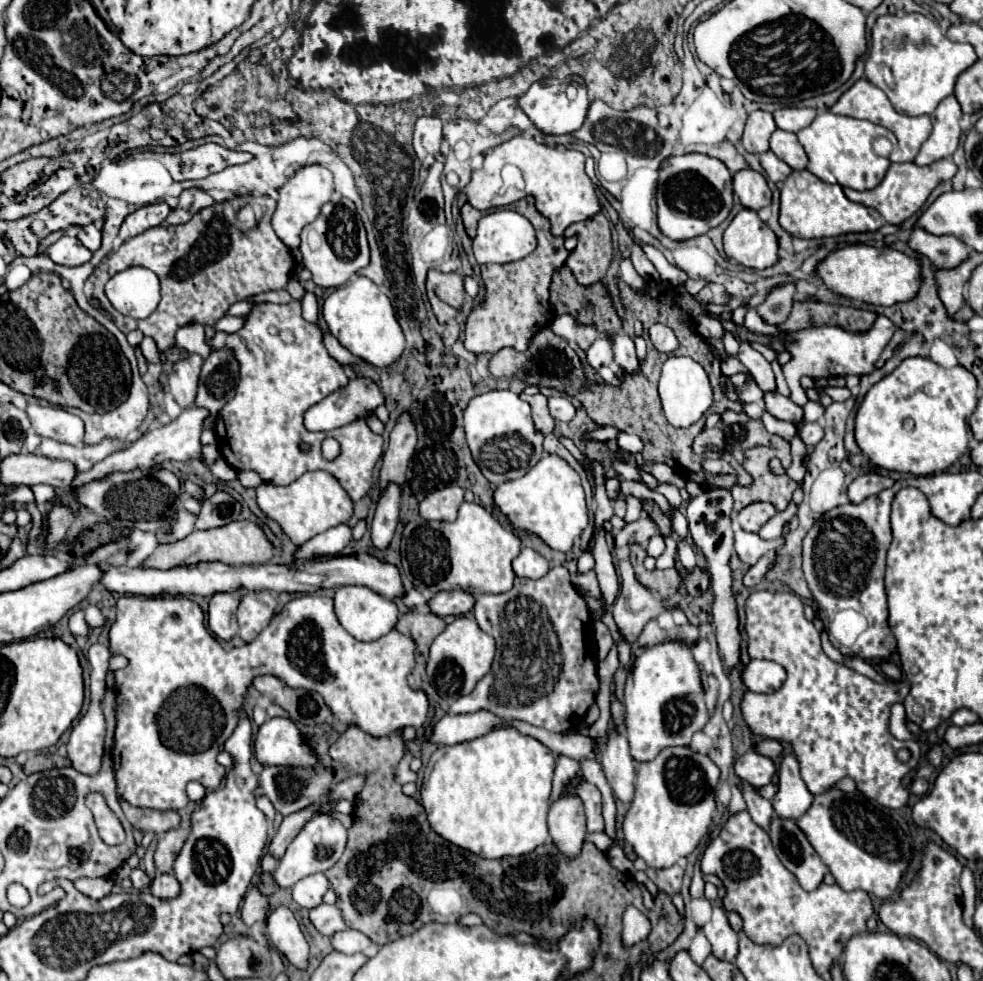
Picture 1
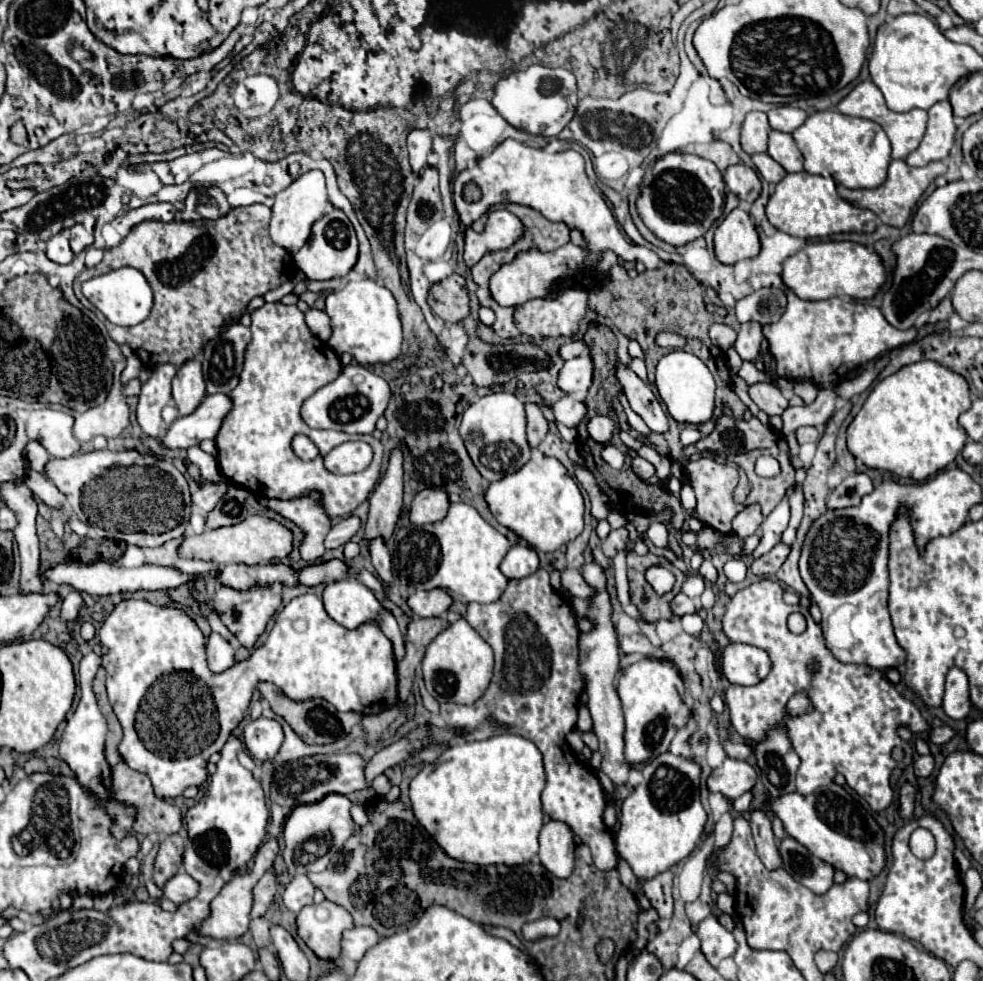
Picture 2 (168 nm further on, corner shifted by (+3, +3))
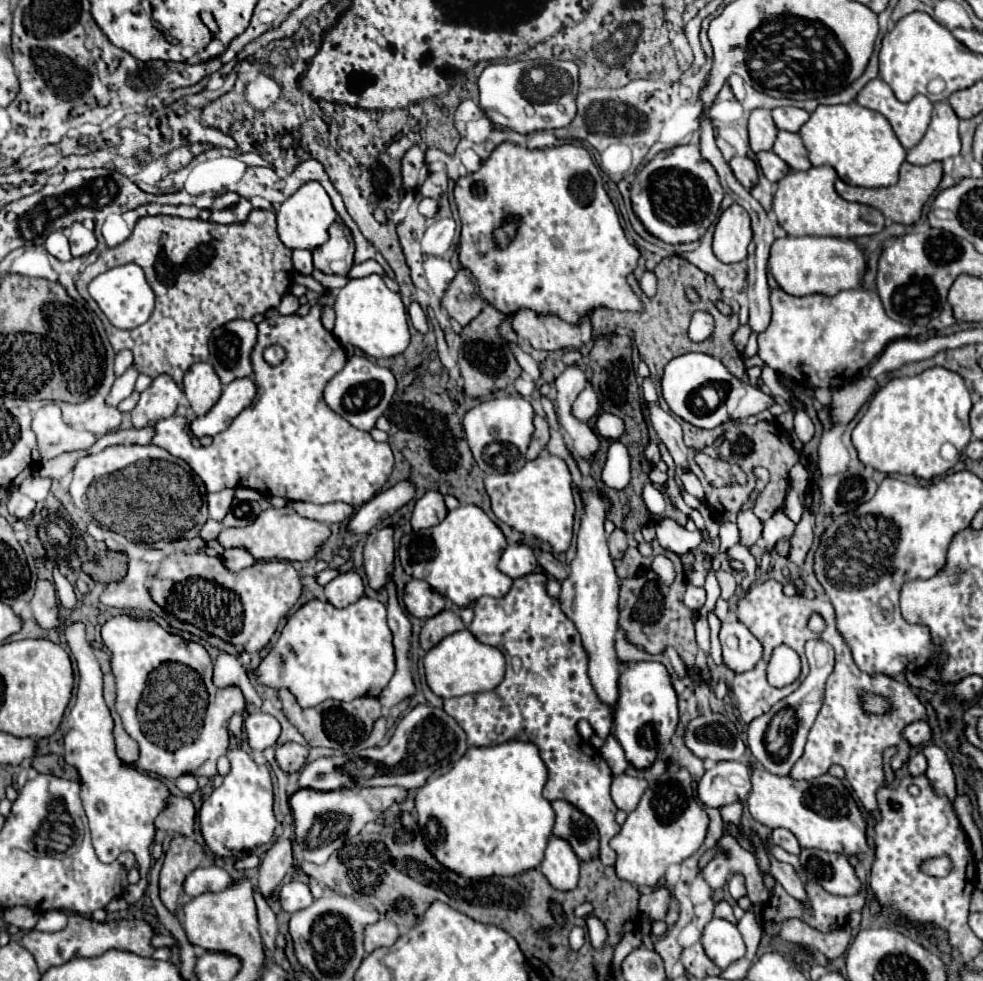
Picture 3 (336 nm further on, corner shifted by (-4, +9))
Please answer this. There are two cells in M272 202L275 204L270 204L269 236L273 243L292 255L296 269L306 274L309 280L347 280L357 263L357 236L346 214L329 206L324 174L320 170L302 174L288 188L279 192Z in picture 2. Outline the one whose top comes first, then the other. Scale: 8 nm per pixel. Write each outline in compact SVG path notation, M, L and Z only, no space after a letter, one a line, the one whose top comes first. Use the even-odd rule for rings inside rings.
M311 170L297 177L288 188L279 192L273 199L272 216L269 224L271 241L285 248L289 255L297 255L299 249L308 243L312 227L329 209L326 180L320 170Z
M329 206L326 214L312 227L308 243L299 249L297 255L292 255L292 258L296 269L306 274L309 280L327 281L339 278L345 281L357 263L358 253L357 236L349 218L342 210Z

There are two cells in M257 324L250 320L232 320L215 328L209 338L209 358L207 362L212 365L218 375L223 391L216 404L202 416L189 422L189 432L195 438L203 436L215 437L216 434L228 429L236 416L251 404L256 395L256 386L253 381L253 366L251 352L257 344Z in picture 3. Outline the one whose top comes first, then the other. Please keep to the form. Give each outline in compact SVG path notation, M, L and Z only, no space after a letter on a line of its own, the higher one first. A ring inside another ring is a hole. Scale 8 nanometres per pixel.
M232 320L215 328L209 338L209 358L220 383L253 377L251 352L257 344L257 324L250 320Z
M253 377L233 380L223 385L223 391L216 404L202 416L189 422L189 432L195 438L215 437L228 429L236 416L251 404L256 395Z

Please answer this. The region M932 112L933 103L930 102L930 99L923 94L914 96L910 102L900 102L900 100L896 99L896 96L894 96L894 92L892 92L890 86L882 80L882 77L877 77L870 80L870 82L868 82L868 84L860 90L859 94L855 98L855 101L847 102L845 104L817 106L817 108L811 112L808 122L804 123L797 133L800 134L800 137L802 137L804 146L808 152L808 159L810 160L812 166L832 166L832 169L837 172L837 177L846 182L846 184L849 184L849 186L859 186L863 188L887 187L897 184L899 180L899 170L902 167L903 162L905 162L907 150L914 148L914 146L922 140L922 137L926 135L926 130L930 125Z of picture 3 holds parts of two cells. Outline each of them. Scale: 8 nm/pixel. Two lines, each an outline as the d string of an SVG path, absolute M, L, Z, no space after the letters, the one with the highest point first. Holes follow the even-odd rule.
M882 77L870 80L870 82L860 90L855 98L855 102L858 102L860 106L864 106L864 108L880 112L882 116L888 119L896 137L898 137L900 144L904 146L905 150L914 148L914 146L922 140L922 137L926 135L926 130L930 125L933 112L933 103L923 94L914 96L910 102L900 102L900 100L896 99L896 96L894 96L894 92L892 92L890 86L882 80Z
M855 101L819 105L797 133L802 137L812 166L832 166L837 177L849 186L887 187L899 180L899 170L905 162L907 150L880 112L864 108Z

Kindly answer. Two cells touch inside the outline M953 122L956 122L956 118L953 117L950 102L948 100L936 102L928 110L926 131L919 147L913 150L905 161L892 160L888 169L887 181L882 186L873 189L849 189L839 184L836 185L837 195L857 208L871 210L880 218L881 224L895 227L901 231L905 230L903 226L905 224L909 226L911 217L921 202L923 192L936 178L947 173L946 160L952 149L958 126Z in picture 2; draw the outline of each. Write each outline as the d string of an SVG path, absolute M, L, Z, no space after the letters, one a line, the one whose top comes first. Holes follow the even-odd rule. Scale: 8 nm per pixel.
M948 100L933 104L928 110L925 135L919 147L907 156L906 164L922 167L934 161L946 162L957 132L958 124L953 122L956 122L956 118Z
M892 160L888 169L887 181L882 186L873 189L849 189L839 184L836 185L837 195L857 208L871 210L880 218L881 224L903 231L905 224L909 226L911 217L921 202L923 192L936 178L947 173L947 170L948 166L944 161L934 161L922 167L912 167L907 165L904 160Z

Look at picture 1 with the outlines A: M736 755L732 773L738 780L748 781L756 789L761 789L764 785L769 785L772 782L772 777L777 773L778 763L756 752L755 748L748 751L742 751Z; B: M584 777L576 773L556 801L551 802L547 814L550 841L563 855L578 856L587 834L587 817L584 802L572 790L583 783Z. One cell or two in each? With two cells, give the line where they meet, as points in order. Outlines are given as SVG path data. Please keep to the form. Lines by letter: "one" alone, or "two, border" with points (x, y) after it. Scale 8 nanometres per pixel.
A: one
B: one

